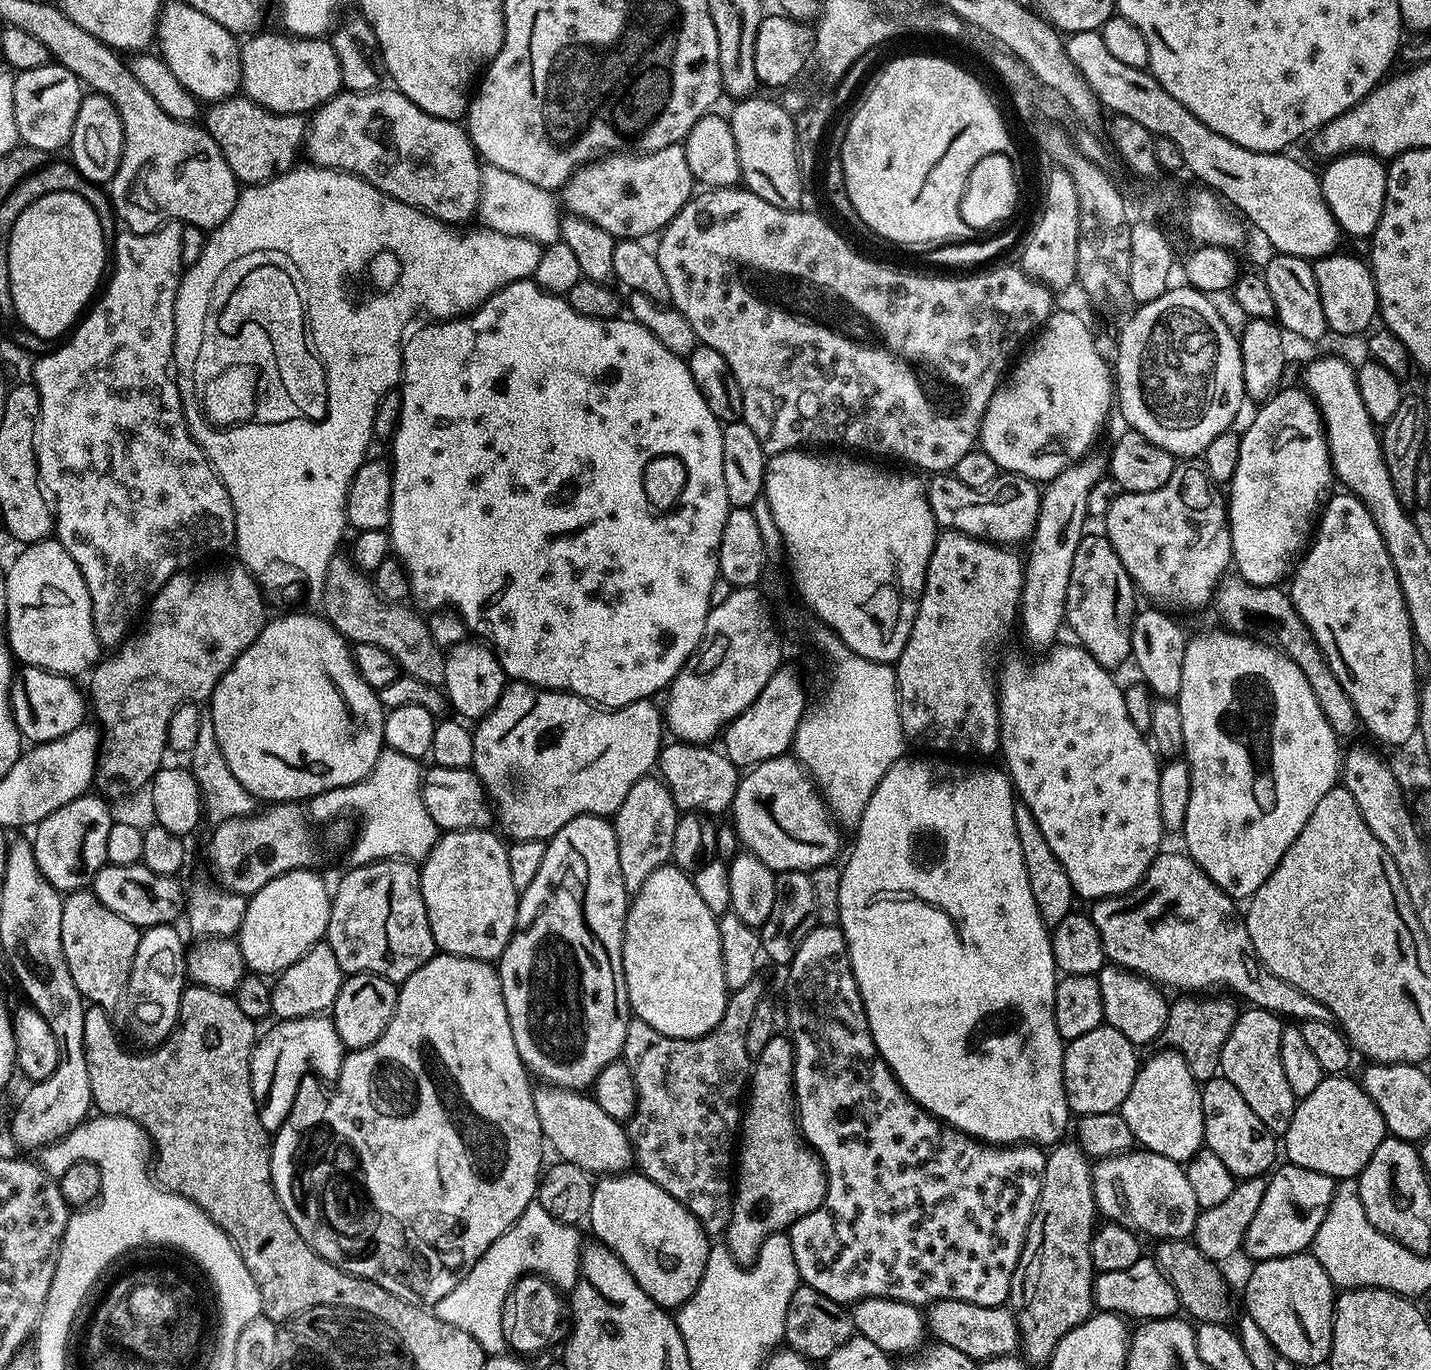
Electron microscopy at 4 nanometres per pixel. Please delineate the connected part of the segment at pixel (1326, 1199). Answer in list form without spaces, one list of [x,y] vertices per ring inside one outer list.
[[[1287,1162],[1281,1163],[1267,1177],[1267,1181],[1258,1210],[1250,1218],[1242,1243],[1243,1255],[1248,1255],[1252,1262],[1293,1256],[1311,1249],[1334,1191],[1333,1177]]]

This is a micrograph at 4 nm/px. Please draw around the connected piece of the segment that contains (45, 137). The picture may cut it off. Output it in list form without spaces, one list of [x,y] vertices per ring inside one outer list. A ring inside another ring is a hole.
[[[55,62],[16,72],[14,76],[14,122],[18,126],[20,140],[25,145],[56,154],[60,147],[72,139],[74,118],[78,118],[78,106],[86,92],[82,82],[68,68]],[[81,88],[81,89],[80,89]]]

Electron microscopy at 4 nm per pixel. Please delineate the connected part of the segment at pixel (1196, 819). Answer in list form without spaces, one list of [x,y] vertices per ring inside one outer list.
[[[1204,632],[1201,636],[1192,636],[1188,641],[1188,649],[1182,662],[1182,686],[1178,703],[1182,714],[1182,732],[1184,734],[1183,751],[1188,752],[1186,763],[1192,774],[1190,790],[1190,806],[1186,814],[1182,839],[1188,843],[1187,855],[1191,856],[1203,868],[1205,874],[1214,881],[1226,895],[1239,898],[1251,898],[1266,882],[1266,878],[1278,866],[1280,859],[1286,854],[1288,847],[1298,838],[1300,831],[1306,826],[1310,814],[1326,798],[1331,788],[1337,787],[1338,777],[1342,772],[1342,748],[1338,735],[1327,720],[1310,682],[1299,666],[1279,647],[1271,648],[1252,636],[1239,636],[1236,632]]]

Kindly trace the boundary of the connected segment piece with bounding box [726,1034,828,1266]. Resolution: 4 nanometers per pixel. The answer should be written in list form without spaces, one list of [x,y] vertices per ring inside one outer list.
[[[773,1034],[762,1054],[755,1056],[750,1073],[750,1091],[742,1112],[742,1135],[738,1140],[738,1171],[734,1176],[734,1195],[726,1229],[728,1253],[741,1266],[755,1264],[766,1238],[779,1232],[787,1233],[792,1225],[823,1202],[827,1189],[828,1173],[824,1171],[824,1161],[804,1139],[798,1123],[796,1049],[787,1035]]]

